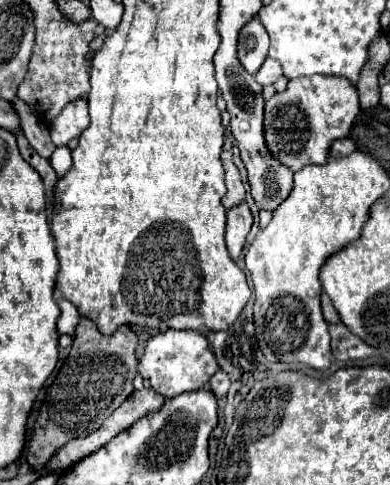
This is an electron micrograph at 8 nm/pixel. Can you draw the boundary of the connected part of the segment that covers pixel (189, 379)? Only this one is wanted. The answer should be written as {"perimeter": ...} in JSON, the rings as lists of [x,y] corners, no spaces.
{"perimeter":[[[165,330],[155,334],[153,338],[147,340],[145,352],[139,360],[139,374],[151,382],[151,388],[163,394],[165,398],[179,396],[189,390],[199,390],[205,388],[209,382],[209,376],[217,370],[215,354],[207,342],[207,338],[201,332],[195,330]]]}

